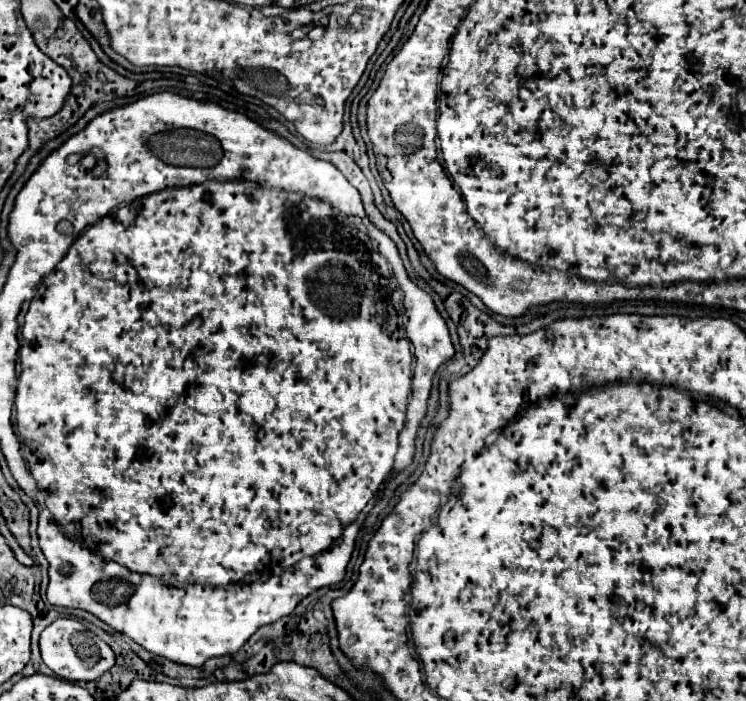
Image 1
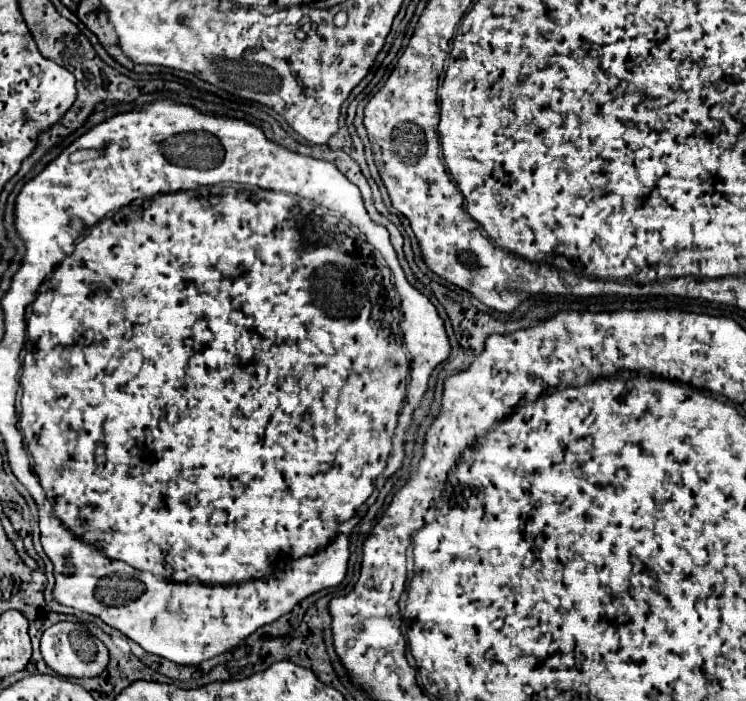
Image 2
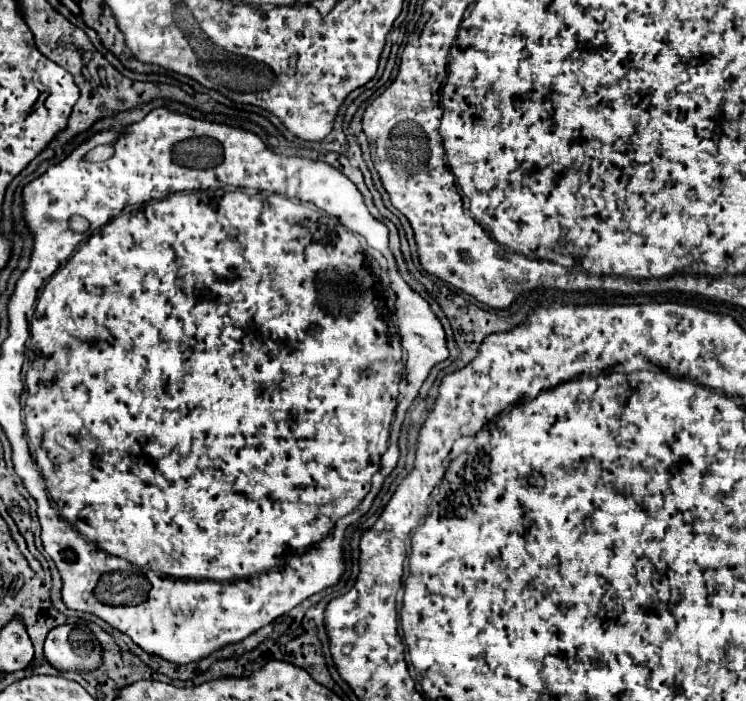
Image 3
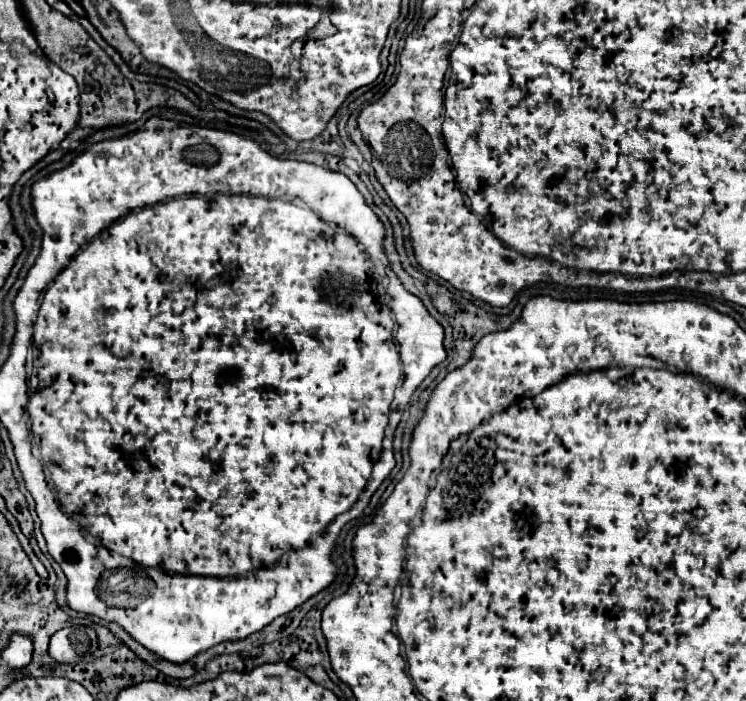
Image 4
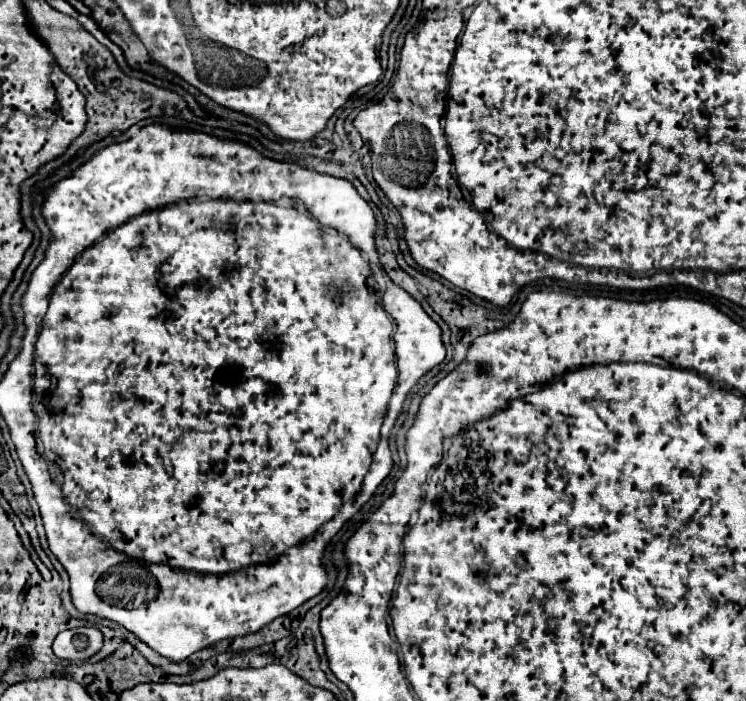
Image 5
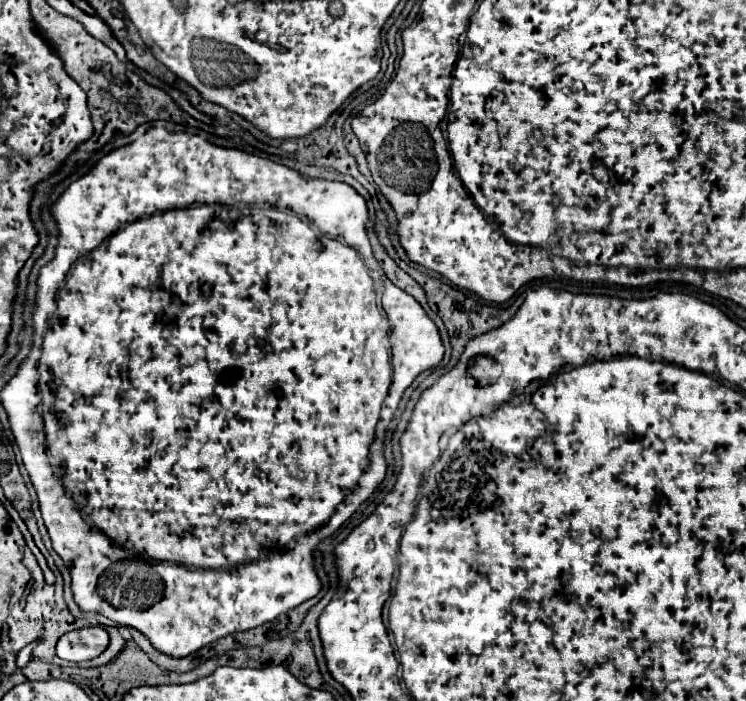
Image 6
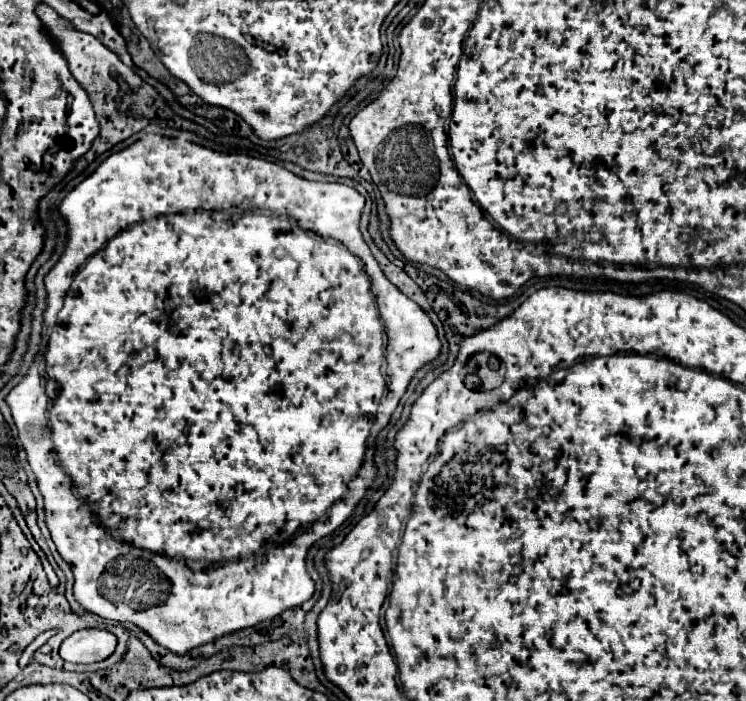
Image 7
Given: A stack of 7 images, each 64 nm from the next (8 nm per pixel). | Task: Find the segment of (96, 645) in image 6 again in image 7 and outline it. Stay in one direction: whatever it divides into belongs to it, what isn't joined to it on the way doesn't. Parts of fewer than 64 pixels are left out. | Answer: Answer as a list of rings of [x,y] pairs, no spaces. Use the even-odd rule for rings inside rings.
[[[78,630],[60,646],[60,656],[72,664],[106,660],[116,650],[116,636],[106,630]]]

